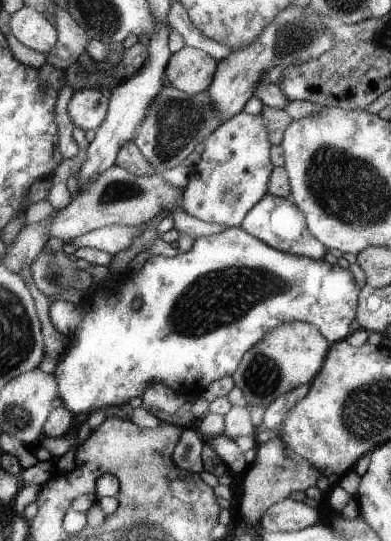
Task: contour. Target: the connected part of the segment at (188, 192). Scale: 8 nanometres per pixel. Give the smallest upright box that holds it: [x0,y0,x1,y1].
[183,111,275,227]

